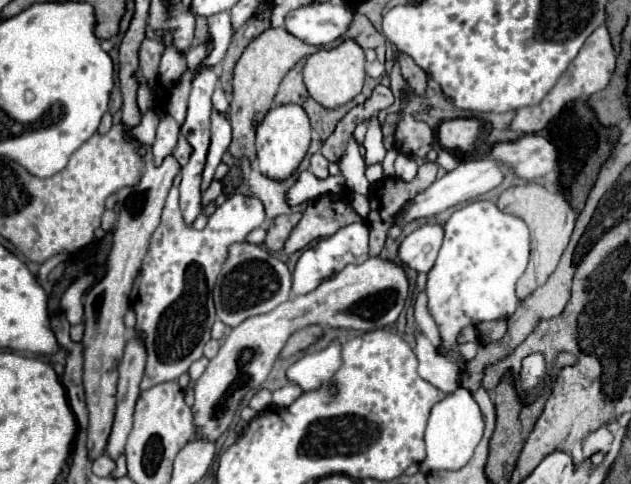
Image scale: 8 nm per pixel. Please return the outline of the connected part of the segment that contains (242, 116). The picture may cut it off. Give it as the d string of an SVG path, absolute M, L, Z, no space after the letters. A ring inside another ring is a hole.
M269 28L261 36L257 36L243 52L235 66L233 76L233 98L229 108L229 122L233 126L233 140L229 146L229 152L235 160L253 162L255 160L255 130L269 112L273 98L277 94L277 88L283 80L283 76L301 60L311 54L315 54L319 48L303 44L301 40L295 40L285 28Z

